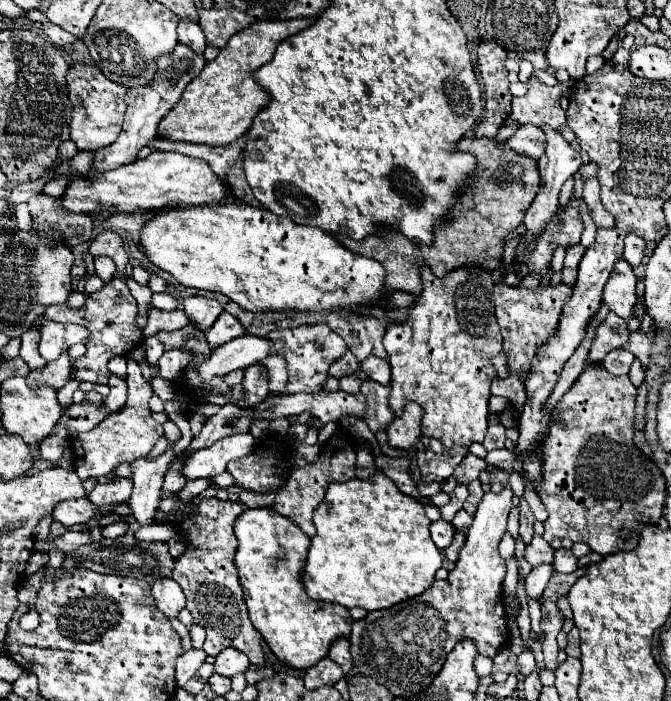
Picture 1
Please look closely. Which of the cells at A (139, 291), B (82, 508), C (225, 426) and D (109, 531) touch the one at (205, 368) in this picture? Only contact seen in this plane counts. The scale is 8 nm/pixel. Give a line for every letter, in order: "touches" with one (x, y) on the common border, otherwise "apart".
A: apart
B: apart
C: apart
D: apart

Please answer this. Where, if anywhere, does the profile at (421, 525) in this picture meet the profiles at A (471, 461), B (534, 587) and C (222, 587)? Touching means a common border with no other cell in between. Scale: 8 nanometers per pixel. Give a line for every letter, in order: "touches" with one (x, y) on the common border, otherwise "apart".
A: apart
B: apart
C: apart

